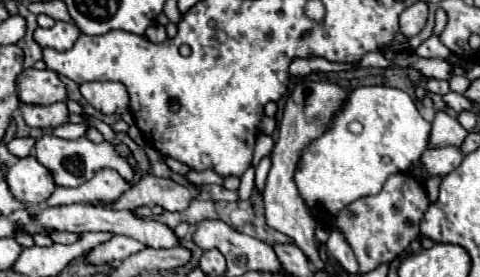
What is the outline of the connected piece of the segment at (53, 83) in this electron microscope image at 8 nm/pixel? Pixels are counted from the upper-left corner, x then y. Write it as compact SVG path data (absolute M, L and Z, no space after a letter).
M29 70L27 76L19 78L19 100L25 104L53 104L67 100L67 86L57 72Z

